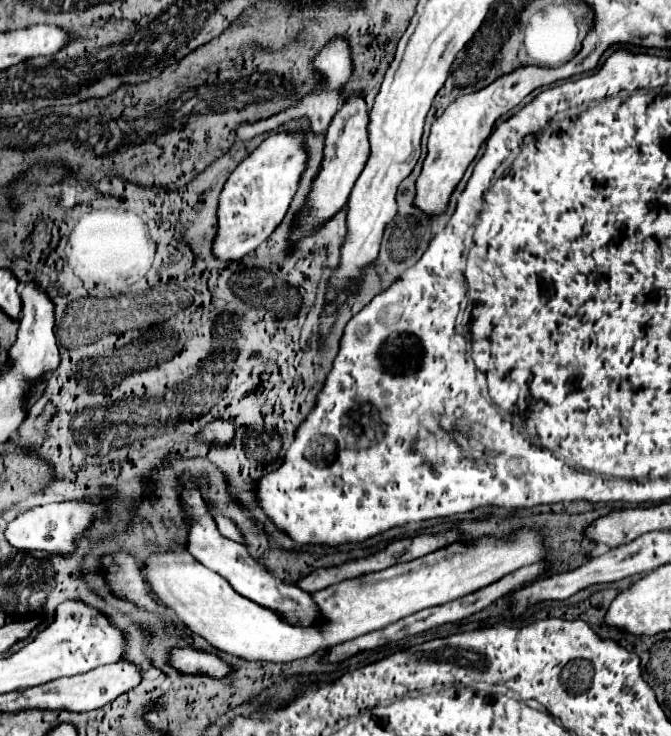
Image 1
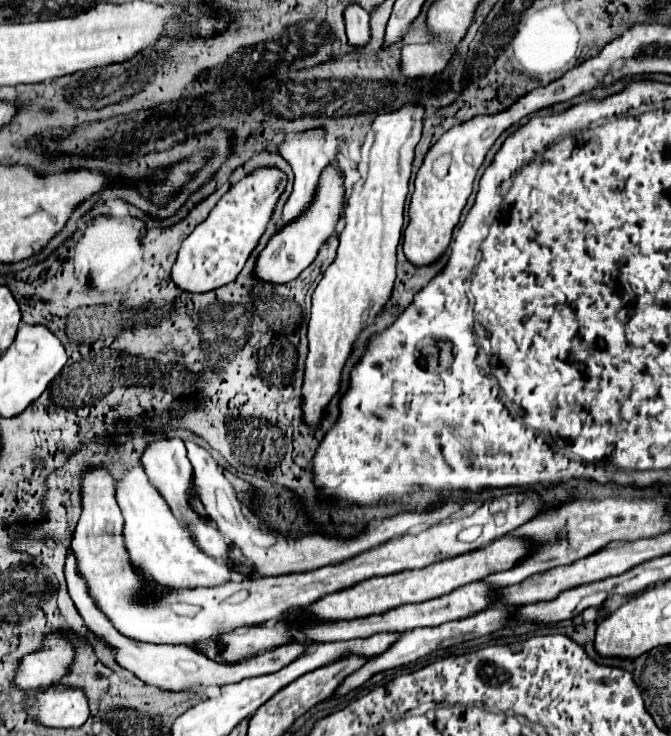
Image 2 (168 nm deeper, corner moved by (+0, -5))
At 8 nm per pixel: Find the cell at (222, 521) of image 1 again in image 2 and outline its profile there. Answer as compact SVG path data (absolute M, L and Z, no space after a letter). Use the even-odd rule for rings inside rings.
M189 440L185 442L185 446L187 446L187 456L189 456L189 460L193 464L193 470L195 470L195 486L197 486L197 492L201 494L201 502L205 502L205 510L209 510L209 518L213 518L213 522L217 524L217 528L225 536L225 540L229 540L231 544L241 548L245 558L249 558L249 562L253 562L253 566L257 568L259 576L279 576L279 574L307 572L307 570L315 570L315 568L325 566L325 564L341 562L345 558L351 558L355 554L371 550L373 546L379 546L381 542L403 536L411 528L433 526L433 524L449 518L451 514L455 514L465 504L465 500L445 502L445 504L439 504L439 506L435 506L435 508L431 508L429 512L423 512L423 514L405 512L405 514L399 514L399 516L389 518L389 520L375 520L367 526L365 534L361 534L359 538L347 540L347 542L327 538L327 536L321 536L321 534L311 534L311 536L303 536L303 538L293 540L291 536L287 536L283 532L279 534L279 532L271 532L271 530L263 528L255 518L247 518L245 512L243 512L241 502L237 500L237 494L235 494L233 486L223 476L223 470L217 466L217 462L211 458L211 454L207 450L203 450L201 446L189 442Z

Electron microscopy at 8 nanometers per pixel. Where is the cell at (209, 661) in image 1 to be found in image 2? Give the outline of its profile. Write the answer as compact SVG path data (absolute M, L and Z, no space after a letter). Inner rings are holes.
M69 550L67 556L67 564L65 564L65 578L67 578L67 586L69 586L69 594L75 602L75 608L79 610L79 614L83 616L83 620L87 622L87 626L101 636L109 646L113 646L117 650L117 662L131 670L137 678L141 678L147 684L153 686L161 686L165 690L172 691L203 691L209 698L218 696L221 693L223 684L231 684L231 682L241 682L243 678L251 678L251 676L263 676L263 674L271 674L275 670L281 670L283 666L287 666L289 662L293 662L295 658L299 658L301 654L307 652L305 644L285 644L255 656L249 656L247 660L241 662L233 662L233 664L219 664L213 662L211 658L205 658L205 654L201 654L199 648L195 646L155 646L155 644L145 644L145 642L135 642L131 638L125 638L121 634L115 632L115 628L109 624L109 620L105 618L105 614L95 606L95 602L89 598L87 588L83 578L77 574L77 566L75 566L75 558L73 552Z

